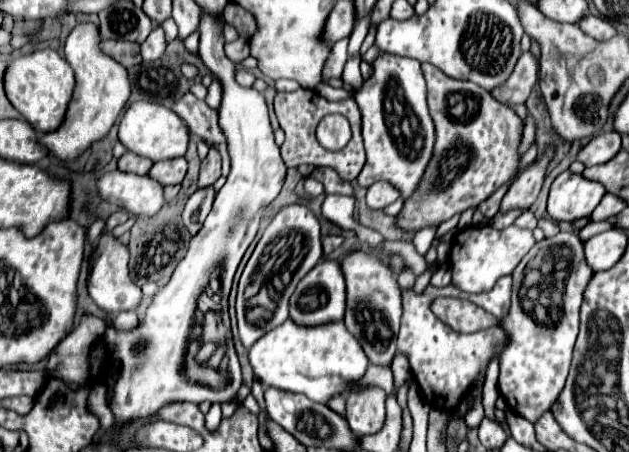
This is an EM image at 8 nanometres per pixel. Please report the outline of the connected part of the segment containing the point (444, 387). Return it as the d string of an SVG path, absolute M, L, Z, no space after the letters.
M506 275L498 279L498 283L482 295L466 295L454 285L436 289L432 285L426 287L422 295L416 295L412 289L402 291L402 305L404 305L404 315L402 315L402 325L398 333L398 351L406 353L410 359L410 367L414 373L414 381L422 389L426 401L432 407L454 411L460 403L460 399L468 393L472 381L476 375L488 367L492 355L500 355L502 349L506 347L506 333L502 327L490 327L484 331L476 331L470 335L456 333L450 329L446 323L442 323L438 317L434 317L430 305L436 297L458 297L458 299L468 299L474 305L482 307L484 311L492 313L494 317L502 319L508 309L510 309L510 287L512 287L512 277Z

